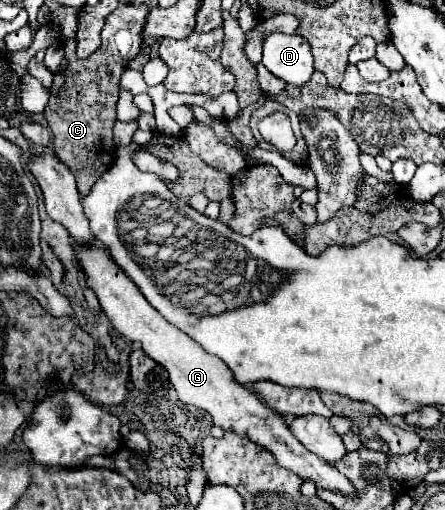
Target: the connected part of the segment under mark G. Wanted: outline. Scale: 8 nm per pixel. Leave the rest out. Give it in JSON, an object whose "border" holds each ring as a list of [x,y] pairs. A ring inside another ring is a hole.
{"border":[[[75,246],[75,258],[79,264],[79,270],[87,278],[87,286],[97,294],[101,310],[107,314],[113,328],[125,336],[131,342],[139,342],[141,348],[163,368],[169,372],[169,380],[175,386],[179,400],[183,404],[193,404],[201,410],[207,410],[217,426],[223,426],[223,430],[235,430],[239,434],[249,434],[249,438],[273,452],[275,460],[299,474],[303,480],[313,478],[315,486],[325,490],[337,490],[343,494],[353,494],[351,482],[337,472],[333,466],[329,466],[325,460],[311,454],[303,444],[295,440],[295,436],[289,432],[285,418],[277,416],[271,408],[267,408],[253,392],[237,384],[219,358],[207,354],[193,338],[189,338],[185,332],[169,324],[139,292],[139,288],[127,278],[127,274],[111,260],[111,256],[105,252],[103,246],[89,246],[85,250],[83,246]]]}

